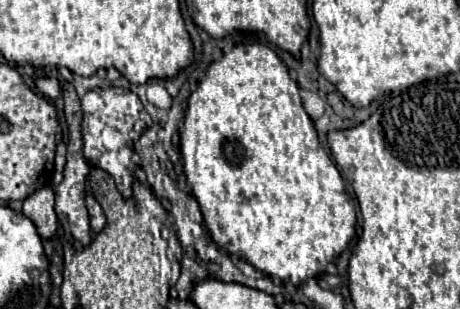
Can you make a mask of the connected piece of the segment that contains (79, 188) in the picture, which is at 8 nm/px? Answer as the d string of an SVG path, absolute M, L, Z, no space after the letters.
M72 82L62 84L62 96L64 96L64 118L66 118L66 126L68 126L68 162L64 168L64 180L54 190L56 214L58 214L60 224L64 228L70 228L70 232L74 234L74 238L80 244L88 246L92 238L90 238L90 220L88 220L88 212L86 212L86 204L84 204L84 184L86 184L86 176L90 172L90 164L86 162L86 158L82 154L82 132L80 132L82 108L80 108L80 98L78 98Z

